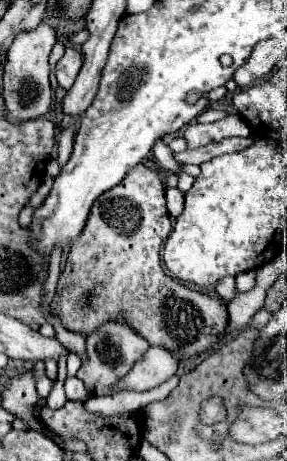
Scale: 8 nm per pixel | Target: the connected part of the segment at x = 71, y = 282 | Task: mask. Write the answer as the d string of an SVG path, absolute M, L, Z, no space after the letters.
M136 164L126 176L124 182L114 186L112 190L100 194L90 208L88 220L80 236L72 242L68 262L58 278L54 304L50 304L50 312L60 318L62 326L72 332L90 334L96 326L124 318L132 328L140 332L152 346L164 346L176 354L178 360L200 356L218 344L224 338L224 328L228 324L228 310L222 298L210 296L200 290L190 290L188 286L176 282L166 276L160 266L160 248L172 230L170 216L166 210L164 184L158 174L144 166Z

